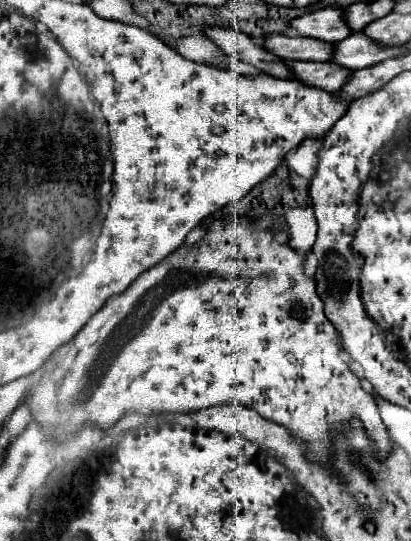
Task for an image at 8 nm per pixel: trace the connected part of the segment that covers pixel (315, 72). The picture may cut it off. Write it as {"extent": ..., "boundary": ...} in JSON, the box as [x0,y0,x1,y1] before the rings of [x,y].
{"extent":[290,62,352,92],"boundary":[[[292,62],[290,68],[300,82],[324,88],[326,92],[340,92],[352,74],[348,68],[334,62]]]}

